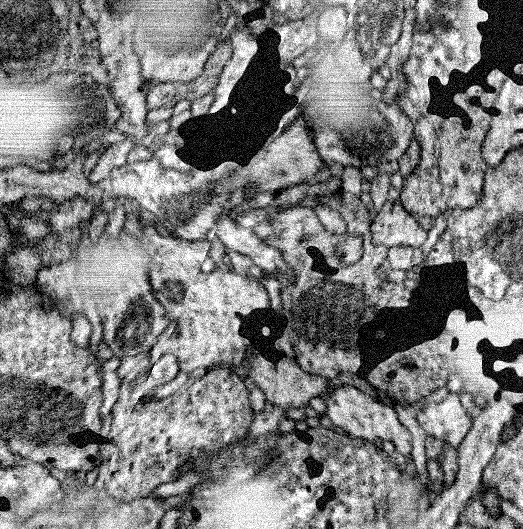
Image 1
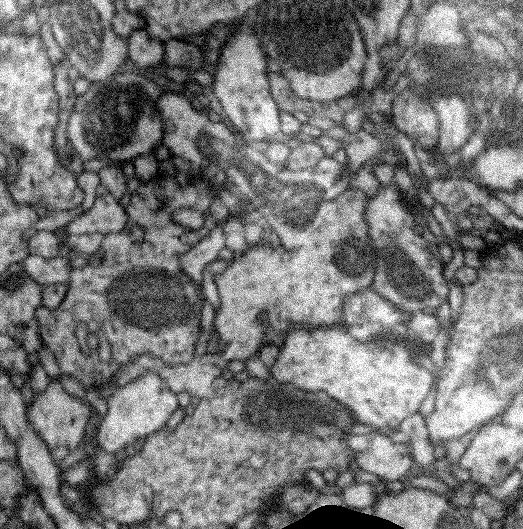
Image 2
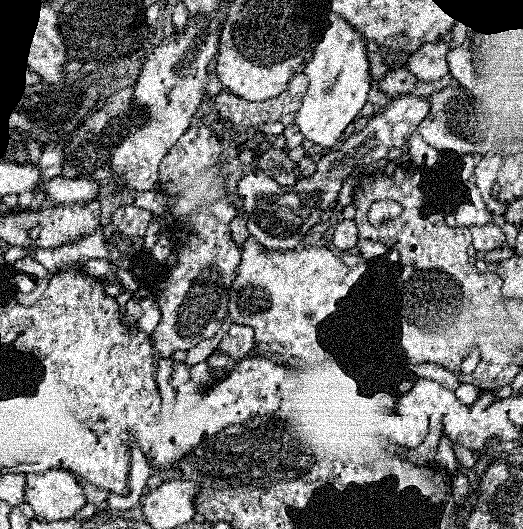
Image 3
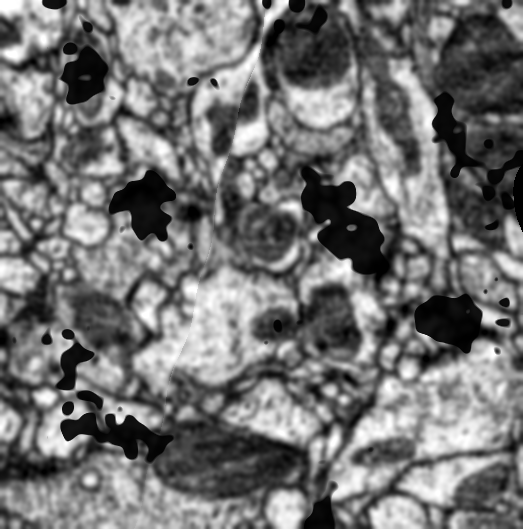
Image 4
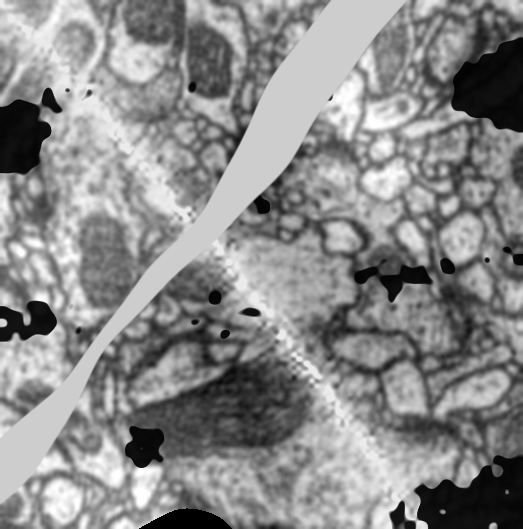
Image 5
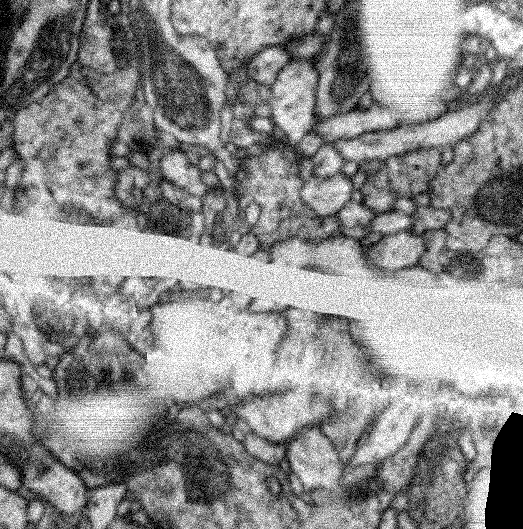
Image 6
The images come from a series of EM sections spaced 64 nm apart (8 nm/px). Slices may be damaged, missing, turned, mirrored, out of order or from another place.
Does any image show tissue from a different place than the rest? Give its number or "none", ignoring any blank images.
none

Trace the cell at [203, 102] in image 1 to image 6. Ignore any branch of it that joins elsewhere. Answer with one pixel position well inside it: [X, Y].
[180, 170]

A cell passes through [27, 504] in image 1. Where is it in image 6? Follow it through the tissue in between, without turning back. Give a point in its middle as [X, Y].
[2, 514]

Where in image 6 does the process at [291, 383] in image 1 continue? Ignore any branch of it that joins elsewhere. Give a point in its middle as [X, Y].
[273, 419]

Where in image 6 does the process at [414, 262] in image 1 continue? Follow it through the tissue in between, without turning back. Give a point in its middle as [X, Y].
[354, 216]

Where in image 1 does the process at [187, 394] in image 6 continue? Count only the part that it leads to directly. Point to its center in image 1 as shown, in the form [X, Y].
[207, 318]

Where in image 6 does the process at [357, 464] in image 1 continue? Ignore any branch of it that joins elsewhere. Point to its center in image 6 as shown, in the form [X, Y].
[199, 494]

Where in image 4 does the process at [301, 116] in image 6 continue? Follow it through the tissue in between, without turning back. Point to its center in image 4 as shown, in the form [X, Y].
[144, 145]

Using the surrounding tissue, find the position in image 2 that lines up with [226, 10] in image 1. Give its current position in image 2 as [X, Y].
[258, 31]

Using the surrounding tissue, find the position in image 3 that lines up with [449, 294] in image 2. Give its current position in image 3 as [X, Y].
[158, 335]

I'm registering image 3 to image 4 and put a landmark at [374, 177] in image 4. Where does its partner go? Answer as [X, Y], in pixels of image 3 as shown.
[183, 142]

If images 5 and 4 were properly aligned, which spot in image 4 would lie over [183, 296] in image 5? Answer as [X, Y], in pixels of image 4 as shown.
[278, 336]

